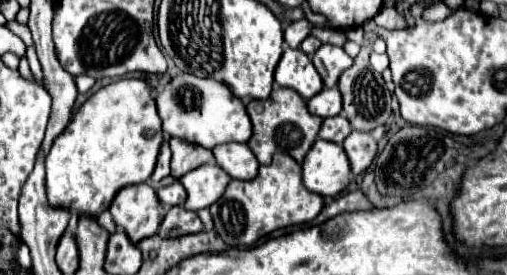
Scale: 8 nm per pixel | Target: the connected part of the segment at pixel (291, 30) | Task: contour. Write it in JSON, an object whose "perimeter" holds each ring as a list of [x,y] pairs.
{"perimeter":[[[299,19],[299,21],[293,21],[291,25],[285,27],[285,43],[289,47],[299,47],[301,41],[311,33],[311,23],[307,19]]]}

